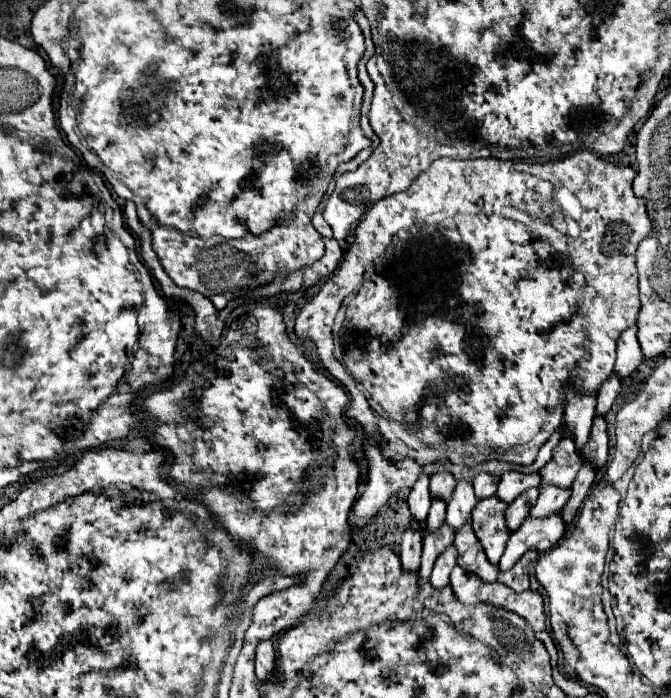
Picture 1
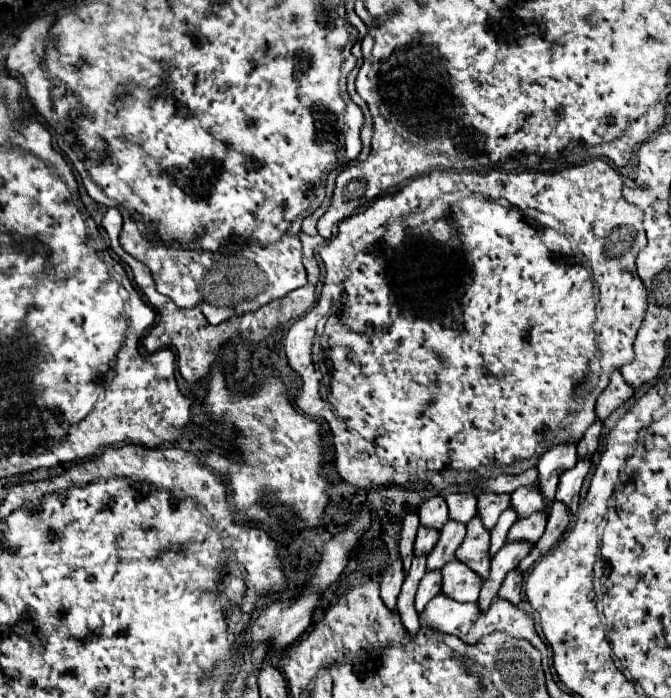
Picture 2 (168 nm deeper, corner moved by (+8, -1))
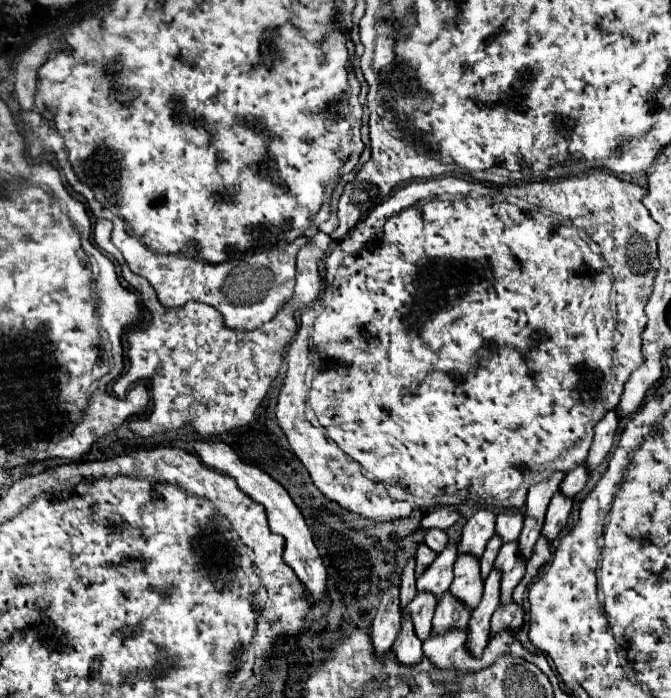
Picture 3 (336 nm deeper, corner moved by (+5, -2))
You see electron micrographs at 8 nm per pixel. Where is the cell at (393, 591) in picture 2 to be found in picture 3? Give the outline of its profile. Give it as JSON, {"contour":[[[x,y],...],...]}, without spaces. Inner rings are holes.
{"contour":[[[390,586],[378,604],[378,612],[372,624],[372,642],[376,656],[382,658],[382,654],[392,648],[394,638],[400,630],[400,620],[402,620],[402,608],[400,608],[400,588]]]}

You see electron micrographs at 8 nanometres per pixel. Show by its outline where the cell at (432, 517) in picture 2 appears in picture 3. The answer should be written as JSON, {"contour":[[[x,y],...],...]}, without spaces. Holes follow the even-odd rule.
{"contour":[[[428,528],[426,534],[424,534],[424,542],[434,550],[434,552],[440,552],[444,550],[446,542],[448,542],[448,536],[444,530],[438,530],[438,528]]]}

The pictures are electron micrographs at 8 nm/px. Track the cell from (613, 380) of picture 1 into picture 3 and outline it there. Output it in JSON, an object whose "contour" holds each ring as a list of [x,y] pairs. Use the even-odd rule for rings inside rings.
{"contour":[[[580,462],[576,468],[572,468],[566,474],[564,482],[560,484],[560,490],[568,496],[576,496],[584,488],[586,480],[588,480],[588,466],[586,466],[586,462]]]}

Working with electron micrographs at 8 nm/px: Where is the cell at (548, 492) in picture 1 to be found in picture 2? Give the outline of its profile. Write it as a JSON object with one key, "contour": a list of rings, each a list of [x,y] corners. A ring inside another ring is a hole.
{"contour":[[[537,511],[527,519],[515,521],[515,525],[509,529],[507,543],[529,541],[531,545],[535,545],[539,541],[539,537],[543,535],[543,531],[545,531],[545,523],[547,523],[547,515],[543,511]]]}

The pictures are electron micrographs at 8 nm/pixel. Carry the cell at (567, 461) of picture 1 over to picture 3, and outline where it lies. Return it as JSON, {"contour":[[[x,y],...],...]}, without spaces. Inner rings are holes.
{"contour":[[[506,510],[496,518],[496,534],[502,536],[504,542],[516,540],[524,526],[524,512],[522,510]]]}

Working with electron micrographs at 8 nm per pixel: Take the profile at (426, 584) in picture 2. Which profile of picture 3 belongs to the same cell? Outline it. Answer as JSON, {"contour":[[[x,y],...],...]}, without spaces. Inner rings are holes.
{"contour":[[[418,592],[414,596],[414,600],[402,610],[404,616],[410,616],[414,622],[414,630],[416,636],[420,640],[428,638],[430,630],[432,630],[432,616],[434,616],[434,608],[436,608],[436,596],[432,592]]]}

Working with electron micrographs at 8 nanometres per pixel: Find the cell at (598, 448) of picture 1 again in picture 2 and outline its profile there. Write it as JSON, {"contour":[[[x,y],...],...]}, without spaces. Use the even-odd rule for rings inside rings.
{"contour":[[[583,459],[575,465],[575,469],[565,471],[559,479],[555,501],[565,503],[571,509],[571,515],[575,515],[575,511],[577,511],[579,491],[581,491],[581,485],[583,485],[583,479],[585,479],[587,471],[589,471],[589,459]]]}

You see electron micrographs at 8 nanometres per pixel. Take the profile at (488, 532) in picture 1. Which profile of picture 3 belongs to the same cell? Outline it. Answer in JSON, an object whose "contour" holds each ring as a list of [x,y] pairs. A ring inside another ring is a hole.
{"contour":[[[460,554],[454,564],[454,580],[450,586],[452,594],[462,600],[466,606],[476,608],[482,590],[484,590],[484,580],[480,576],[480,560],[472,554]]]}

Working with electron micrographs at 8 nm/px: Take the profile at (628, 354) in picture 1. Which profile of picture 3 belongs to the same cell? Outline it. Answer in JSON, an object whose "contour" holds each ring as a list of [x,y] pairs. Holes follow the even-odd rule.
{"contour":[[[610,410],[596,426],[594,426],[594,442],[592,442],[592,448],[590,448],[590,454],[586,458],[586,464],[588,464],[588,472],[592,472],[594,468],[598,468],[602,464],[602,460],[606,458],[606,454],[610,452],[612,448],[612,442],[614,442],[614,434],[616,434],[616,428],[618,428],[618,422],[620,422],[620,416],[614,410]]]}

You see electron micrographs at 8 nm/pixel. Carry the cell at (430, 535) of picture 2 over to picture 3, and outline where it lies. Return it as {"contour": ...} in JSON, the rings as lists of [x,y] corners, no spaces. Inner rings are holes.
{"contour":[[[422,542],[418,544],[418,552],[416,552],[416,576],[420,576],[432,562],[434,562],[436,554],[432,554],[432,550]]]}

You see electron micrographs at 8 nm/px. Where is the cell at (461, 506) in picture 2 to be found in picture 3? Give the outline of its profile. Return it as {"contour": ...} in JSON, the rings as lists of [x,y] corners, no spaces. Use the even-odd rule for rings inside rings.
{"contour":[[[438,506],[438,508],[434,508],[432,512],[428,512],[428,514],[422,518],[422,528],[432,528],[432,526],[436,526],[436,528],[446,530],[446,528],[450,528],[452,524],[456,524],[458,520],[460,520],[460,512],[458,512],[458,510],[454,510],[454,508],[450,508],[450,506]]]}

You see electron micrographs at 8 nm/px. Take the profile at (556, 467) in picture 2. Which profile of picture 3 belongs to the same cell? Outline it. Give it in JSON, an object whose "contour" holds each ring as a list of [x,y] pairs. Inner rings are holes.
{"contour":[[[554,470],[548,480],[542,480],[542,482],[538,482],[538,484],[530,486],[528,500],[526,500],[524,530],[522,530],[520,536],[518,536],[520,552],[522,552],[526,558],[532,554],[532,548],[534,548],[536,540],[540,538],[548,504],[550,504],[554,492],[556,492],[556,490],[560,488],[560,484],[564,482],[564,476],[566,476],[566,474],[564,474],[562,470]]]}

